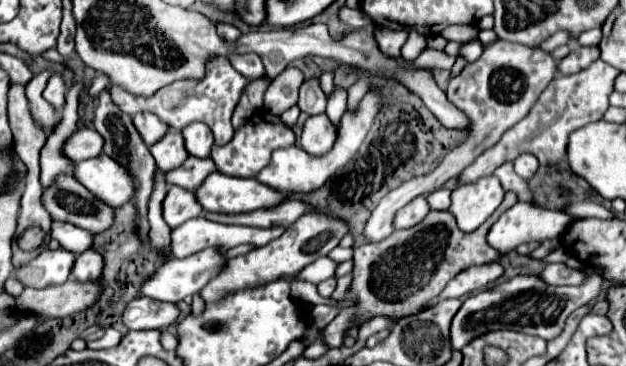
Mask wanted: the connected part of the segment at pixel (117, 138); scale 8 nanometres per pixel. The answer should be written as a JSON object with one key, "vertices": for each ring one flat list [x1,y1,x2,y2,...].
{"vertices":[[103,90,99,94,99,104,95,106,95,116,93,116,93,128,103,136,105,144,103,144,103,152,107,156,111,156,115,162,123,164,123,168,127,168,131,172,131,176,135,178,135,196,131,198,131,202,135,204,137,212,139,212,139,236,143,236,143,240,147,240,147,234,149,234,149,220,147,220,147,202,149,202,149,196,155,188,155,172,157,172,157,166,155,166,155,160,149,152,149,148,143,144,139,132,135,130,133,122,131,122,131,116,121,112,107,90]]}

